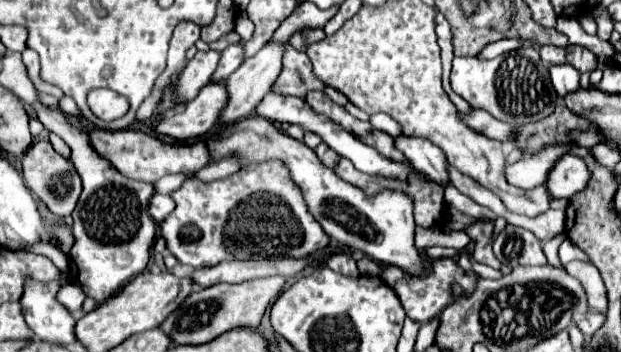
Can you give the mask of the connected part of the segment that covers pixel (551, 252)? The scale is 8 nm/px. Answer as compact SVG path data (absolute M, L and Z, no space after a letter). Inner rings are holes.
M558 233L554 239L550 239L550 241L546 241L544 245L542 245L542 249L544 249L544 253L546 253L546 257L548 257L548 263L552 265L552 267L558 267L558 269L562 269L564 265L560 263L560 259L558 259L558 247L560 247L560 243L566 239L566 235L564 233Z

